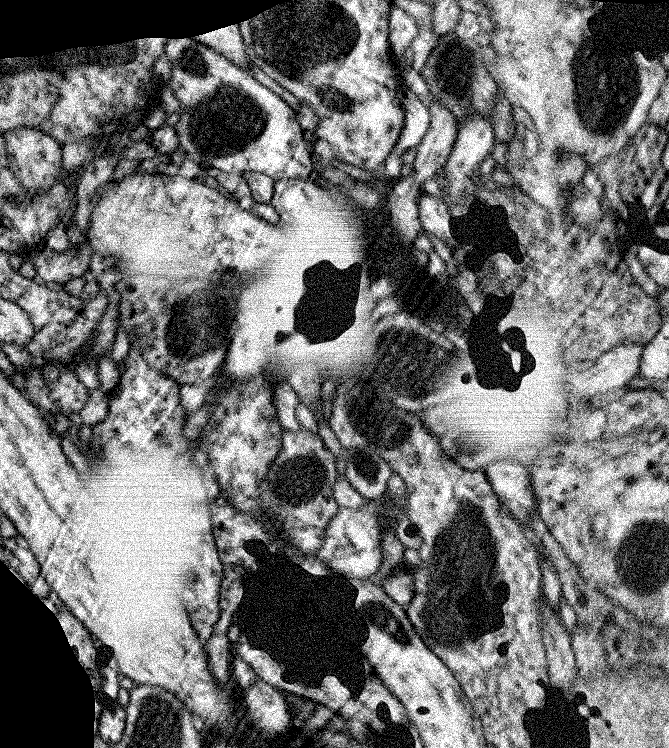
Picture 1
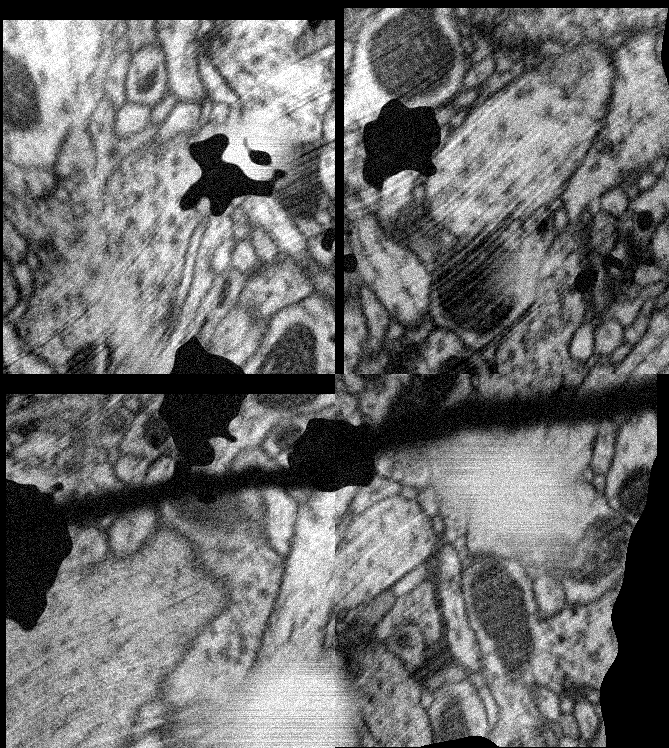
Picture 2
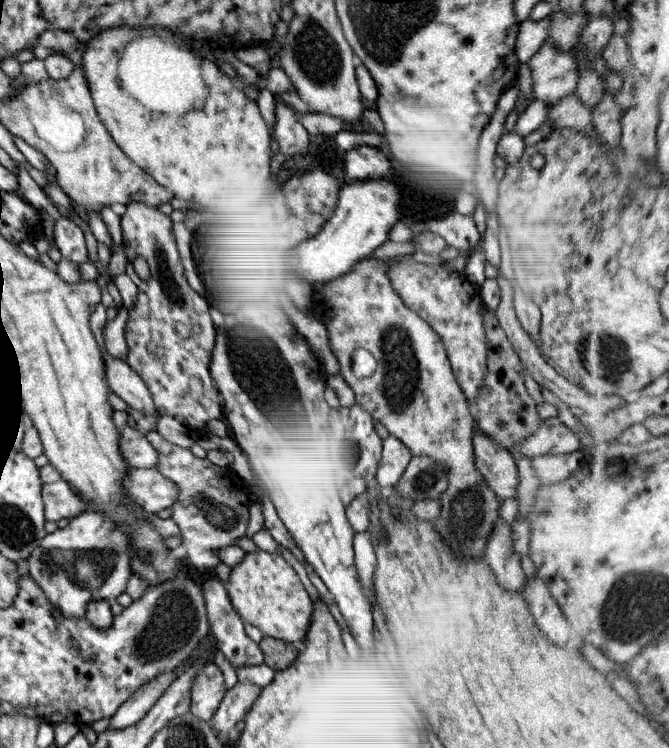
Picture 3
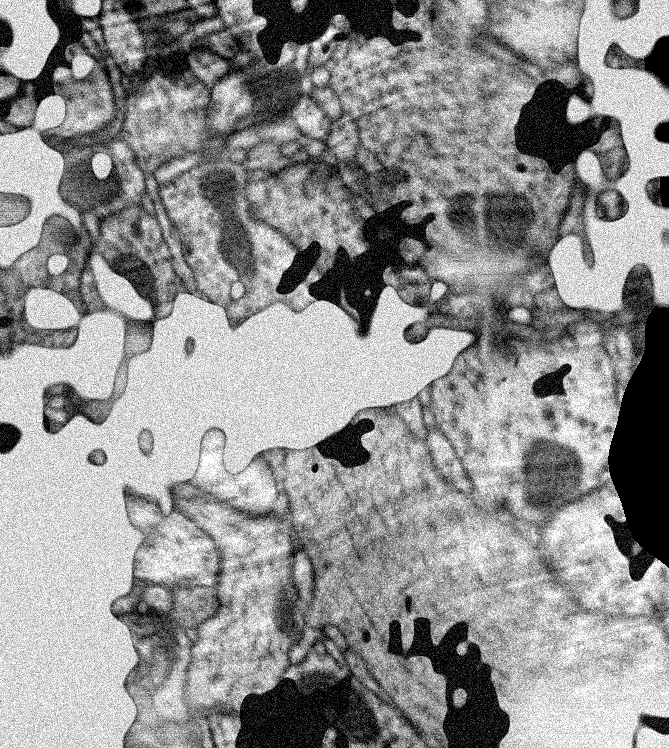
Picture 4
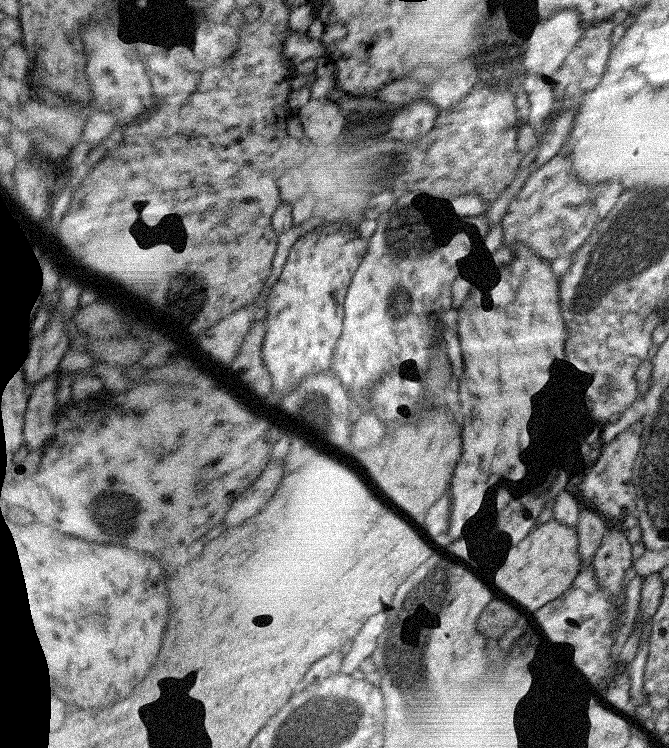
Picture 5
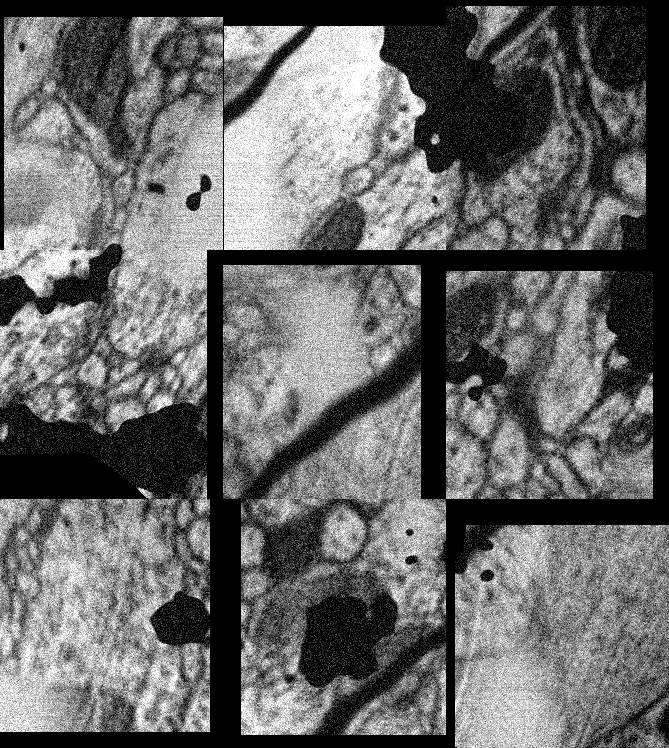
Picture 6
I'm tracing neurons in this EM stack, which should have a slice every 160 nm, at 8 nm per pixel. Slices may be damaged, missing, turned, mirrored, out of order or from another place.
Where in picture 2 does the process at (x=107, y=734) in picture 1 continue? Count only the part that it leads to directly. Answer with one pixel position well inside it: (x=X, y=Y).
(x=549, y=592)

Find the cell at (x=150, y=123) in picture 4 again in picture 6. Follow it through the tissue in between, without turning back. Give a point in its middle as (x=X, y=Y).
(x=405, y=572)

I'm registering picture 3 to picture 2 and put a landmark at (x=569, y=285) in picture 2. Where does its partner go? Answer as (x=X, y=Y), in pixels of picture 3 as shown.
(x=152, y=274)

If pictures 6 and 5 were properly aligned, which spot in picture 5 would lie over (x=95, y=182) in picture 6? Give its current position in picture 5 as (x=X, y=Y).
(x=384, y=728)

